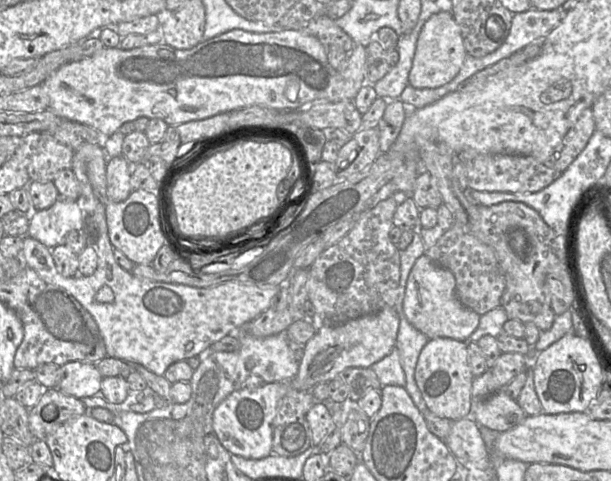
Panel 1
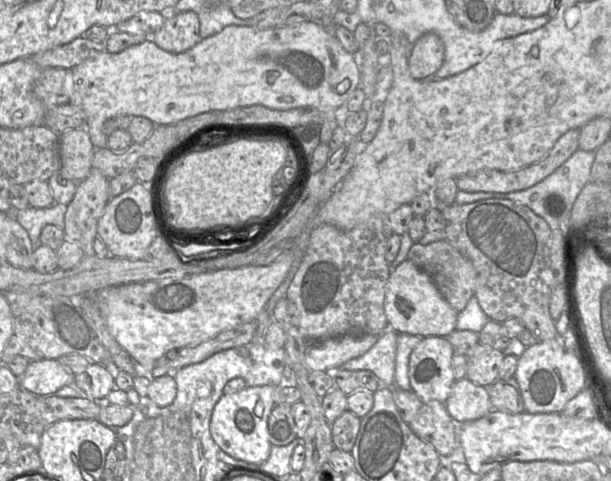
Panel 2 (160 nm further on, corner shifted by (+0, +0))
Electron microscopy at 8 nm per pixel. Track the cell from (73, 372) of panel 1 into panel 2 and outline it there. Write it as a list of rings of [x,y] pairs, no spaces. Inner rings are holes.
[[[58,360],[30,361],[26,371],[19,376],[19,385],[36,396],[49,396],[66,385],[74,383],[74,375]]]

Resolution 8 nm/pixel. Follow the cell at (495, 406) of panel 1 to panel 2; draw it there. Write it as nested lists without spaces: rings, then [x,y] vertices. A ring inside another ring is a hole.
[[[467,378],[455,381],[444,405],[457,423],[477,420],[494,410],[487,388]]]

